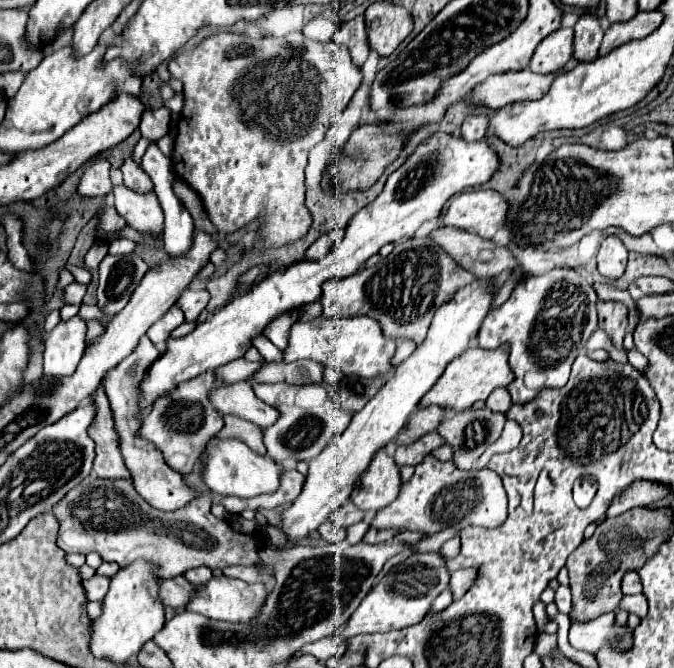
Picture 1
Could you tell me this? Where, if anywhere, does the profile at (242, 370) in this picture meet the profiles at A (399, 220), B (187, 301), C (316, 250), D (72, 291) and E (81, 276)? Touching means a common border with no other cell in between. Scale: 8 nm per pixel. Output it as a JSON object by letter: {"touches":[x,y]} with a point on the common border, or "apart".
{"A":{"touches":[228,362]},"B":"apart","C":"apart","D":"apart","E":"apart"}

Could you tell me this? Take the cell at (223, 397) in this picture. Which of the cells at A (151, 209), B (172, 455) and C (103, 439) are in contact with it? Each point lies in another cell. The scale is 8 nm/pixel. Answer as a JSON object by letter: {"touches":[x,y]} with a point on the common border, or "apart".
{"A":"apart","B":{"touches":[210,402]},"C":"apart"}

